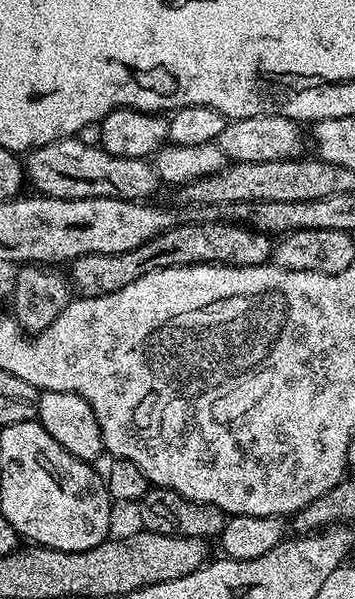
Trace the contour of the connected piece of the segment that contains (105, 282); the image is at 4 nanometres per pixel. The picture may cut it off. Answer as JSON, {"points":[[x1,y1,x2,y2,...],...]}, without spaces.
{"points":[[204,221,202,223,180,223,169,231,141,243,133,251,113,255,85,255,70,262,70,280,82,296,100,297,121,287,129,287,137,279,158,269,185,267,186,265,236,265,237,267,257,267,266,265,273,257,273,241,268,234,258,233,248,225,234,221]]}

